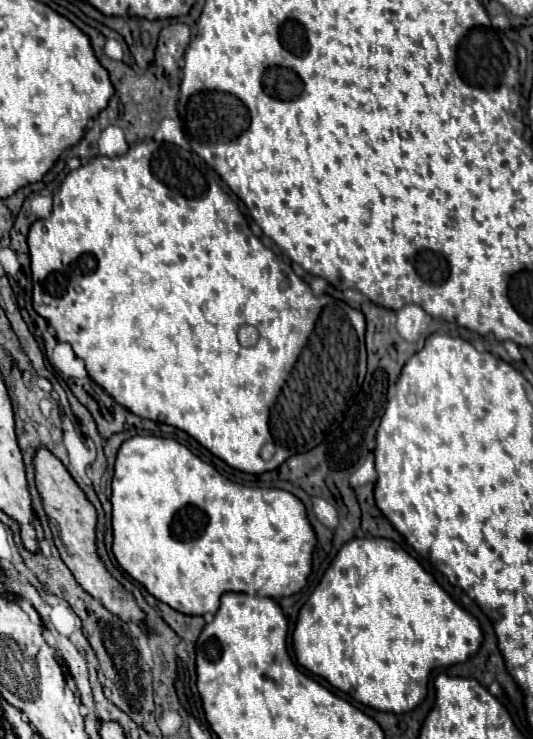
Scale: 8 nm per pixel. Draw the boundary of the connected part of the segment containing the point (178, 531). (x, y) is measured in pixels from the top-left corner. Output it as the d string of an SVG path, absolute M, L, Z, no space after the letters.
M133 436L125 440L117 452L115 458L115 474L111 482L111 526L113 526L113 554L117 564L139 584L147 588L151 596L161 600L163 604L171 606L173 610L189 616L203 616L203 614L215 614L219 608L219 598L225 592L243 592L243 594L259 594L267 598L283 598L299 592L307 576L311 572L311 552L315 546L315 534L307 522L305 506L301 504L299 498L293 494L279 490L279 488L247 488L241 484L235 484L227 478L223 478L213 466L205 464L199 460L195 454L191 454L183 444L167 438L157 438L157 436Z

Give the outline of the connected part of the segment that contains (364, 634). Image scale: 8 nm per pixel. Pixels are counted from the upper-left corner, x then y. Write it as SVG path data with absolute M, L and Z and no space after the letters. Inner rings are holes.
M353 538L341 546L321 582L299 610L293 630L293 650L303 668L325 678L353 700L381 712L409 712L425 698L429 672L435 666L465 662L479 650L481 638L479 622L459 608L435 578L397 542Z

